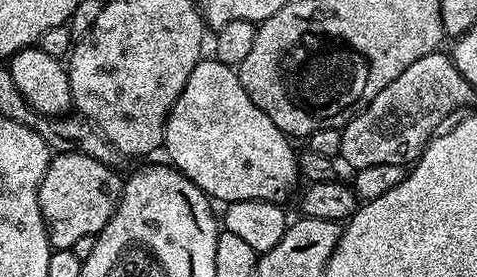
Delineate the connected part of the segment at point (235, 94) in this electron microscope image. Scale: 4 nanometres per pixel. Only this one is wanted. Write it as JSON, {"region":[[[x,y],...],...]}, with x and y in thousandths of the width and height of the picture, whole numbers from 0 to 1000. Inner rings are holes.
{"region":[[[438,202],[428,217],[413,224],[409,245],[400,260],[400,274],[392,274],[392,303],[384,318],[384,332],[375,347],[375,361],[367,361],[367,375],[358,390],[352,433],[346,437],[346,523],[344,552],[354,552],[352,581],[365,614],[377,614],[382,628],[390,628],[428,700],[438,704],[440,718],[463,726],[463,736],[499,729],[501,722],[551,722],[553,729],[595,733],[597,711],[614,686],[614,668],[627,657],[627,556],[618,538],[616,516],[606,487],[595,484],[585,462],[577,462],[577,444],[560,422],[560,404],[551,404],[551,390],[543,390],[543,375],[535,375],[535,361],[526,361],[526,347],[518,347],[518,332],[505,300],[505,271],[495,249],[476,231],[455,220],[453,206]]]}

